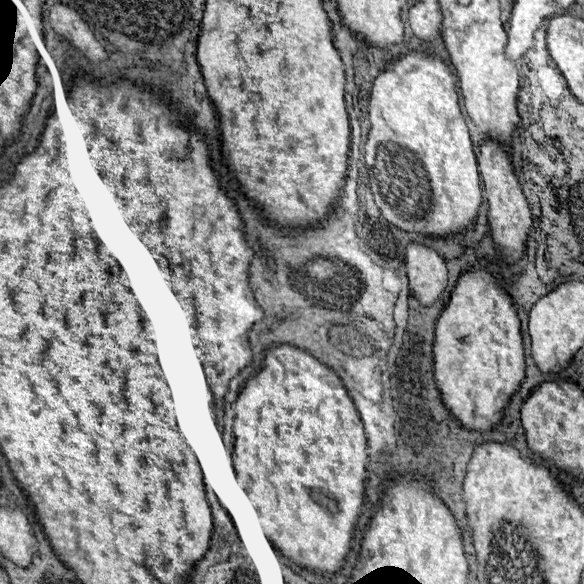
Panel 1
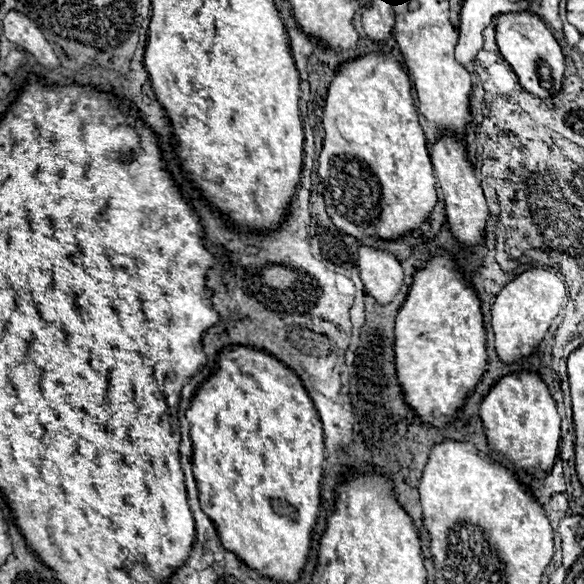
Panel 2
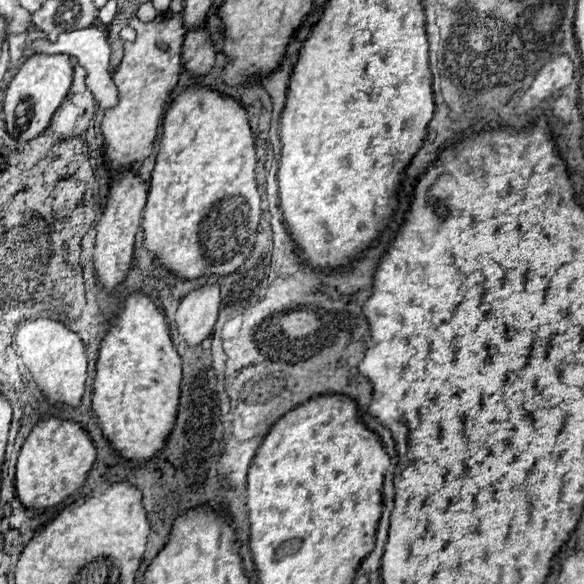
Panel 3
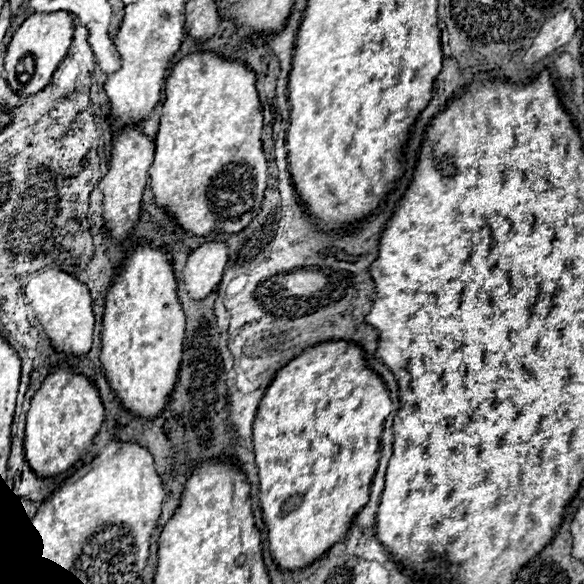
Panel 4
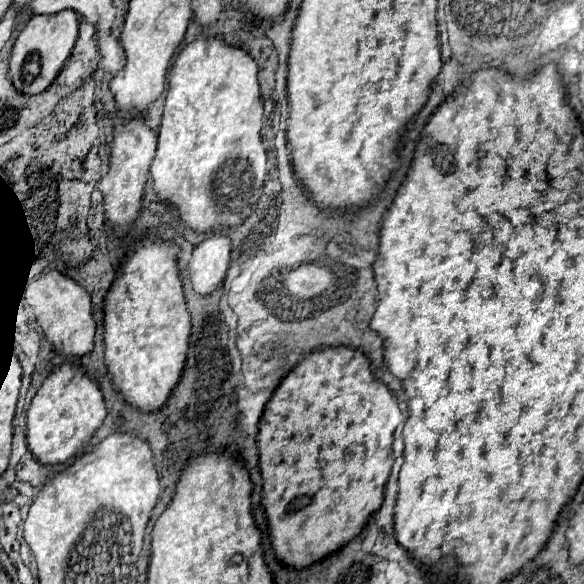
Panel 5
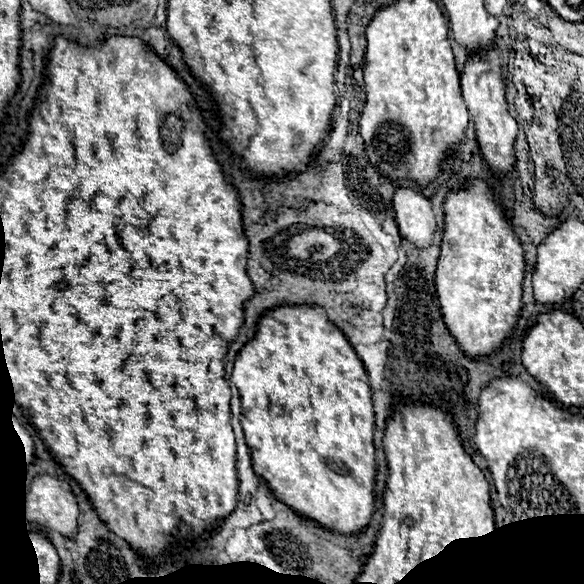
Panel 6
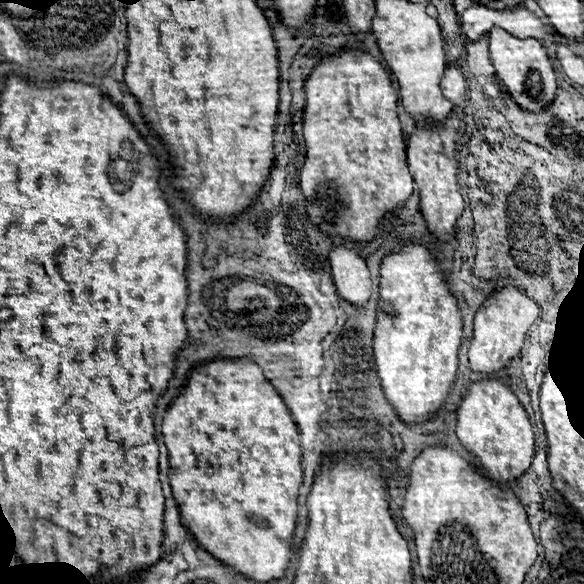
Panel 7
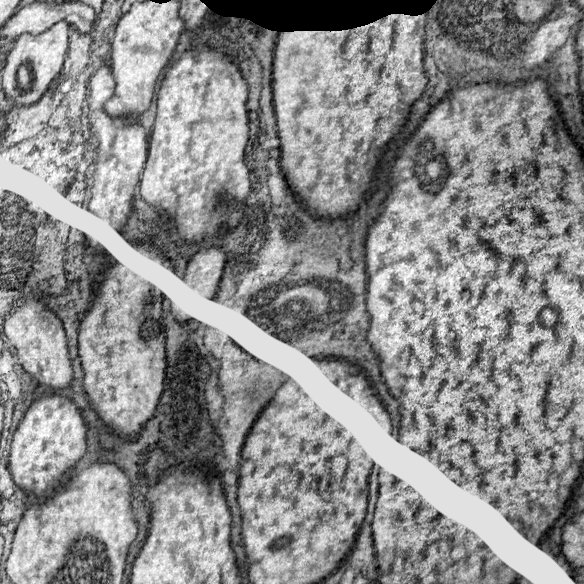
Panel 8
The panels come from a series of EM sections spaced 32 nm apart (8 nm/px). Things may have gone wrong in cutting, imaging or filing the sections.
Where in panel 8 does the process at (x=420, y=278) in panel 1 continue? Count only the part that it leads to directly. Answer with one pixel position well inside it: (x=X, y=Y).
(x=205, y=270)

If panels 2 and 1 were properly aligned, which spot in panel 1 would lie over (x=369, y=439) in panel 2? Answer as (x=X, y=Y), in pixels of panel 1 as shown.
(x=412, y=439)

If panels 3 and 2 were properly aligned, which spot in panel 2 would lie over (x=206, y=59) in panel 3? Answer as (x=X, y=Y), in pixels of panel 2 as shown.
(x=371, y=21)

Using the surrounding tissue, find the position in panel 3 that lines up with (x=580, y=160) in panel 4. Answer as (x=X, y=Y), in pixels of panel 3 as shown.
(x=573, y=208)

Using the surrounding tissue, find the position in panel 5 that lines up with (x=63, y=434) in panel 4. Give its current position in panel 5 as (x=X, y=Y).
(x=65, y=429)

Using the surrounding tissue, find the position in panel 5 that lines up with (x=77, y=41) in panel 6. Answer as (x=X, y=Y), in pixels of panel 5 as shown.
(x=533, y=68)

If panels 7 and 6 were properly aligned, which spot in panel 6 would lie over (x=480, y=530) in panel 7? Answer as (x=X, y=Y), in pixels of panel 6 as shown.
(x=555, y=454)

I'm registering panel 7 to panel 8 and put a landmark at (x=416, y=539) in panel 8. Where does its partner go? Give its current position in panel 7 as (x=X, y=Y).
(x=120, y=515)

